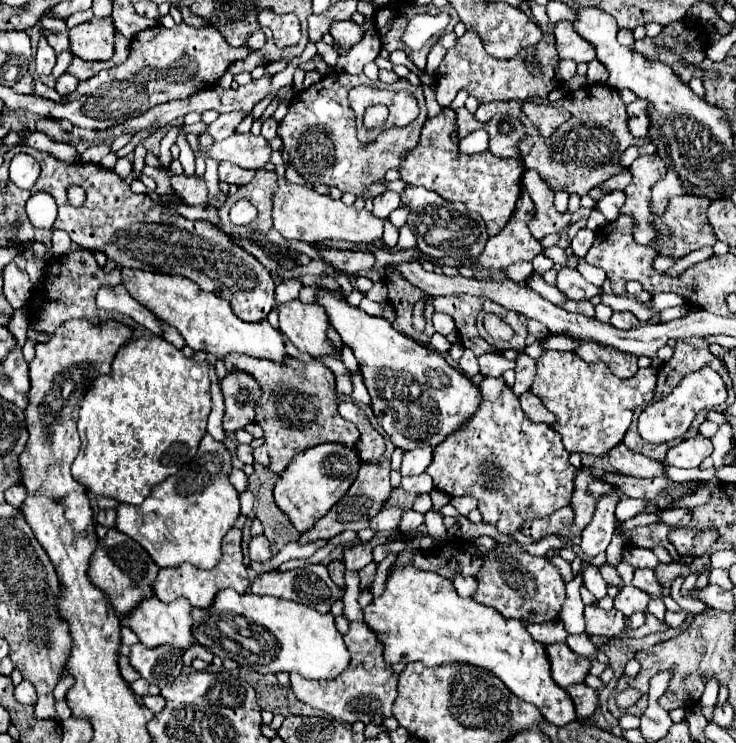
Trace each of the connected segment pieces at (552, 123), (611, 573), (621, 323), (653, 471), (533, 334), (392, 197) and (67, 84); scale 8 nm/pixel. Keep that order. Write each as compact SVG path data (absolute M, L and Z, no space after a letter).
M524 102L524 114L532 120L534 126L538 126L542 136L550 136L564 120L570 118L570 112L564 108L556 108L552 104L534 104L534 102Z
M604 564L604 566L600 566L600 572L602 572L604 580L606 580L610 586L622 588L622 578L618 576L618 572L616 572L616 568L614 568L614 566L608 566L608 564Z
M614 312L612 318L610 318L610 324L616 326L616 328L620 328L620 330L628 330L628 328L638 326L638 320L630 312Z
M618 444L616 448L612 448L608 452L608 458L610 458L610 464L614 466L614 470L620 474L630 474L636 478L650 478L650 476L668 478L664 462L658 462L644 454L632 452L624 444Z
M538 320L528 322L528 344L532 344L534 340L544 340L548 336L550 336L550 332L546 330L544 324L538 324Z
M384 192L380 196L374 198L374 216L378 218L388 218L392 210L396 210L400 206L400 194L396 192Z
M62 74L60 76L60 80L56 82L56 90L62 94L62 96L68 96L68 94L72 94L74 90L76 90L76 86L78 86L78 80L72 76L72 74Z

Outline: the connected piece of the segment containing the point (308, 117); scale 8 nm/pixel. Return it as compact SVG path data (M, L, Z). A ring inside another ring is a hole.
M328 74L324 76L318 84L306 88L304 92L296 94L290 102L288 114L284 120L278 124L278 136L284 140L284 150L290 156L292 166L296 172L302 176L310 178L310 184L326 184L326 186L336 186L340 192L352 192L354 196L364 196L374 182L382 182L384 174L390 168L400 168L402 156L410 150L416 148L420 128L426 122L426 104L424 104L424 94L422 90L416 90L408 80L400 80L394 90L410 90L418 101L420 114L414 122L402 128L388 128L384 130L376 144L362 146L356 140L356 126L354 126L354 110L348 104L348 90L350 86L358 84L368 84L368 78L362 76L345 76L341 74Z

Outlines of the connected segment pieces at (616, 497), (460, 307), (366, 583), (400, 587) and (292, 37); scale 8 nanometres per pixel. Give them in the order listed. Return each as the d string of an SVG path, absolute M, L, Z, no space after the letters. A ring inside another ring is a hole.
M614 488L614 492L616 494L604 496L600 500L600 504L594 512L592 524L582 532L580 548L588 558L594 558L594 556L602 554L608 548L610 540L612 540L612 534L614 534L614 508L620 502L622 490Z
M434 296L432 304L436 312L444 312L454 318L464 348L470 348L476 356L496 350L480 338L476 330L476 316L482 310L482 300L478 300L478 296Z
M370 562L368 566L364 566L364 568L360 570L360 590L362 590L362 592L372 586L372 582L374 582L374 578L376 578L376 568L378 568L378 564L376 564L376 562Z
M402 566L396 568L386 582L386 590L382 594L382 600L374 600L364 610L366 624L374 628L380 634L380 640L384 644L384 660L388 664L398 662L414 662L422 660L426 666L438 666L438 664L474 664L478 668L494 672L512 694L516 694L520 700L534 704L546 722L554 726L566 726L576 720L576 710L570 694L564 688L558 688L554 680L550 678L550 660L546 656L546 646L536 642L518 620L506 620L498 610L492 606L478 604L472 598L458 596L454 584L448 578L442 578L434 572L424 572L414 566Z
M260 10L258 24L271 29L274 42L279 48L294 46L301 38L300 20L294 13L280 15L270 10Z

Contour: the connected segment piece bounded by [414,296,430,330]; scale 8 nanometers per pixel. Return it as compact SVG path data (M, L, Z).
M430 296L414 306L414 328L416 330L424 330L425 328L424 308L426 308L426 302L430 302Z

